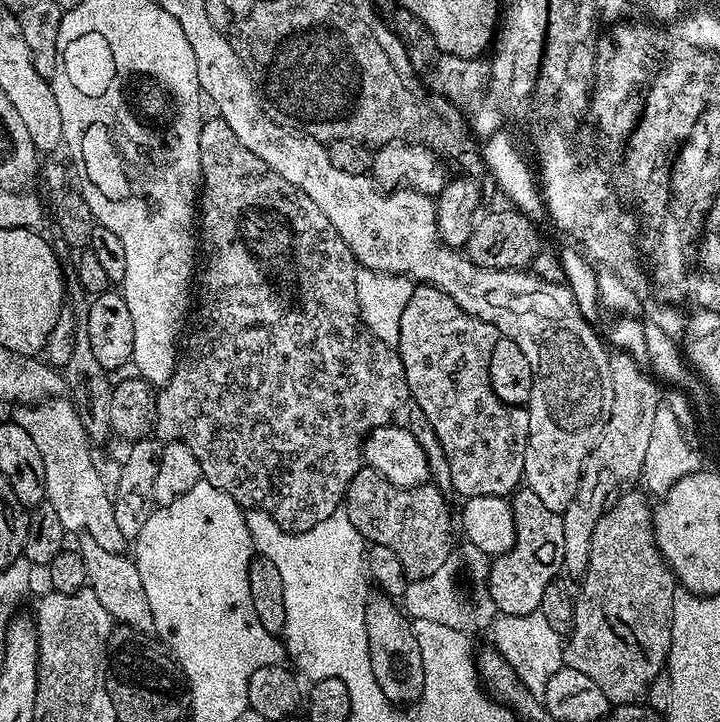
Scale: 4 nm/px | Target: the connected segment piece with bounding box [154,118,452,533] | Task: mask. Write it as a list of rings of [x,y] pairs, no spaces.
[[[219,118],[201,123],[200,137],[200,179],[202,191],[198,196],[198,244],[202,249],[202,268],[204,273],[198,276],[198,296],[200,292],[200,309],[195,309],[196,329],[188,340],[188,349],[179,353],[176,369],[156,394],[156,426],[155,439],[161,442],[185,444],[190,446],[194,458],[198,458],[200,475],[234,498],[236,504],[243,508],[260,508],[270,514],[279,528],[288,533],[305,533],[312,530],[320,522],[341,509],[345,490],[349,488],[363,463],[363,443],[373,428],[393,424],[399,428],[410,430],[414,438],[418,438],[418,446],[428,459],[428,470],[431,479],[437,485],[451,485],[450,462],[446,462],[446,454],[438,442],[438,434],[434,434],[434,426],[422,414],[422,406],[414,402],[410,394],[410,386],[406,382],[406,370],[402,366],[399,351],[393,345],[382,342],[365,326],[360,316],[360,303],[356,301],[357,265],[352,252],[342,242],[338,230],[330,226],[330,218],[318,210],[318,205],[310,202],[310,198],[298,186],[286,182],[282,174],[270,170],[258,154],[246,150],[238,138],[234,138],[234,130],[226,126]]]

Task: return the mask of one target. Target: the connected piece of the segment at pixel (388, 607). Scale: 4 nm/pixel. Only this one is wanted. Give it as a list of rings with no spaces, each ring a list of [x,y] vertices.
[[[373,595],[366,606],[366,638],[372,659],[374,678],[382,686],[382,694],[397,706],[408,706],[420,699],[424,689],[425,653],[420,653],[413,621],[402,611],[401,605],[387,595]]]

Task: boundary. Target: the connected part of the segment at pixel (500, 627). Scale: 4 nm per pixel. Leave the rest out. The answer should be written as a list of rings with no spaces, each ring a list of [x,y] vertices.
[[[531,612],[521,616],[497,615],[490,625],[492,632],[491,647],[498,650],[510,662],[514,674],[526,687],[537,694],[543,694],[546,690],[546,682],[554,678],[554,674],[564,664],[564,644],[562,638],[546,622],[541,612]]]

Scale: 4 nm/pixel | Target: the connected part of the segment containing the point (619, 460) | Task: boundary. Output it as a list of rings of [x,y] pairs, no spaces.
[[[616,350],[609,355],[608,361],[610,382],[614,385],[614,406],[610,406],[610,418],[586,458],[578,482],[578,494],[574,494],[574,502],[570,502],[570,506],[566,506],[562,514],[562,534],[566,545],[563,571],[576,576],[575,578],[583,577],[590,562],[590,542],[594,538],[594,526],[598,526],[602,514],[608,511],[617,493],[631,485],[628,484],[631,480],[641,479],[654,427],[654,414],[658,414],[662,407],[661,385],[647,371],[644,373],[644,368],[630,354]]]

